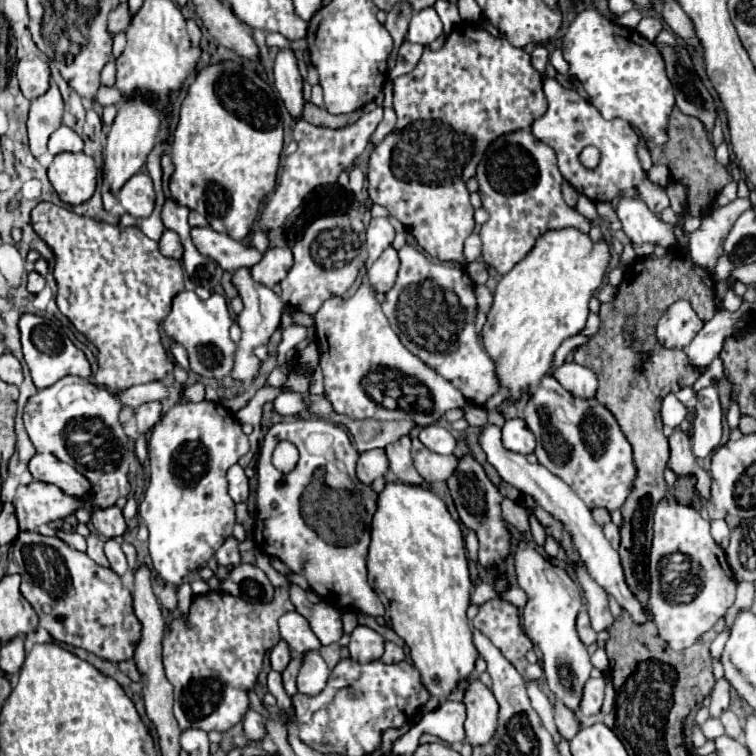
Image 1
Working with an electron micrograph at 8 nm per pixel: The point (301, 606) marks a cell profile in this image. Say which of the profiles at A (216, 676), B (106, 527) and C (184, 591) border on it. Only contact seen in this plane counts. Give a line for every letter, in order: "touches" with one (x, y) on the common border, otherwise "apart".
A: touches (289, 598)
B: apart
C: apart

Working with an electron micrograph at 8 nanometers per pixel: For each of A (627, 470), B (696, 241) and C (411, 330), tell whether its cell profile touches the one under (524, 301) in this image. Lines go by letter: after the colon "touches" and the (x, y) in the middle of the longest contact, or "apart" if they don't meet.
A: touches (540, 382)
B: apart
C: touches (493, 362)

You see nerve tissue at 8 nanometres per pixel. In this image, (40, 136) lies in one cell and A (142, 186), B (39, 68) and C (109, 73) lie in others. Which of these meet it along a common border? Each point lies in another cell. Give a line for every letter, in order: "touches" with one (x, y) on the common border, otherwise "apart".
A: apart
B: touches (44, 92)
C: apart

